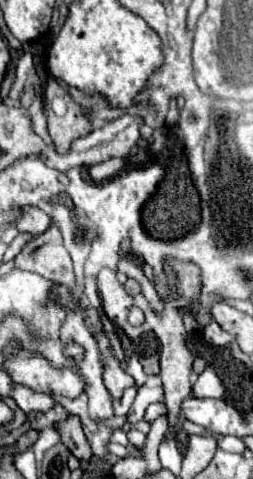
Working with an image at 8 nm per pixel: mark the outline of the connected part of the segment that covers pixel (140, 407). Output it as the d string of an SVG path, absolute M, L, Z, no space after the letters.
M158 375L148 376L146 383L137 389L137 397L127 413L127 423L141 421L147 405L162 401L164 401L164 390L161 378Z

